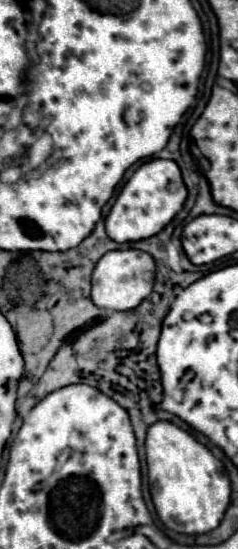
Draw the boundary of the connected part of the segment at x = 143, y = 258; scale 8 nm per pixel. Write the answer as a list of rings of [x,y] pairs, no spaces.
[[[113,250],[107,252],[93,270],[93,288],[91,288],[91,300],[99,308],[107,310],[133,310],[141,304],[143,298],[147,298],[153,290],[155,282],[155,262],[153,258],[143,250]]]

